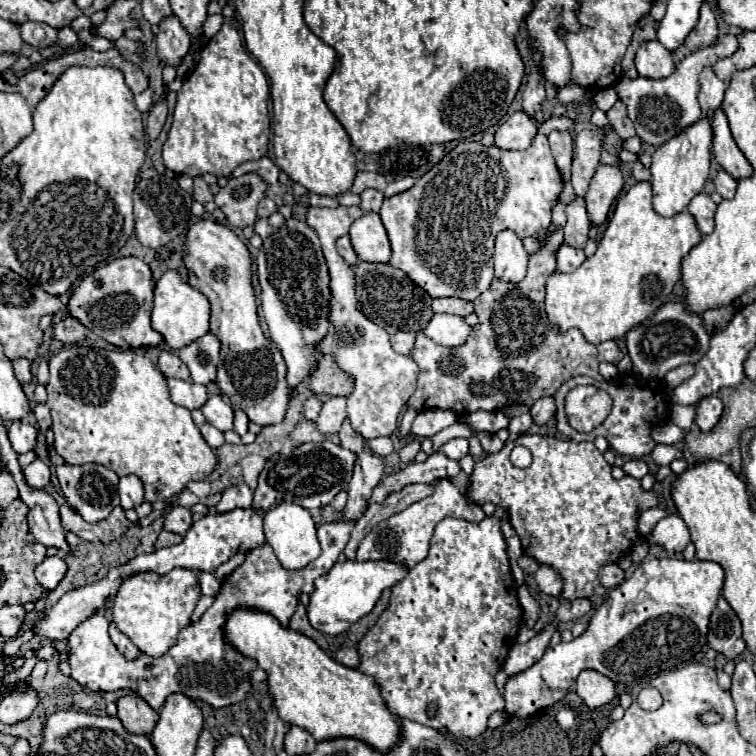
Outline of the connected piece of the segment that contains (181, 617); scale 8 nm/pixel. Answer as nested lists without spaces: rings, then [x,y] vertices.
[[[176,568],[166,576],[156,572],[138,572],[124,578],[116,594],[110,598],[112,622],[140,648],[140,652],[158,658],[170,650],[178,632],[190,624],[190,614],[200,596],[196,572],[192,570]]]

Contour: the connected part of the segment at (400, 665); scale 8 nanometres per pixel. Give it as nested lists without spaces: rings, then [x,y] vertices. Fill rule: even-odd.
[[[494,514],[482,522],[444,518],[436,526],[428,556],[392,588],[388,608],[360,640],[358,670],[376,680],[394,716],[432,728],[446,728],[460,738],[476,738],[488,728],[488,718],[504,710],[504,698],[494,684],[494,676],[514,646],[520,626],[522,606],[514,590],[500,520]]]

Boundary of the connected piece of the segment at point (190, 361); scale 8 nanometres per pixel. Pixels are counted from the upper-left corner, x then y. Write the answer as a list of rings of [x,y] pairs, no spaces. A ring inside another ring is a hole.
[[[212,332],[204,334],[202,338],[194,340],[190,346],[182,348],[178,356],[188,366],[192,374],[192,382],[204,386],[214,382],[216,364],[220,360],[220,342]]]

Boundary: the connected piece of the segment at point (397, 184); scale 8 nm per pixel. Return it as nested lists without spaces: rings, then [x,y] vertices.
[[[404,176],[404,178],[400,178],[400,180],[390,182],[388,188],[384,190],[384,194],[390,198],[390,196],[394,196],[394,194],[400,194],[400,192],[410,190],[412,186],[414,186],[414,178],[412,178],[412,176]]]

